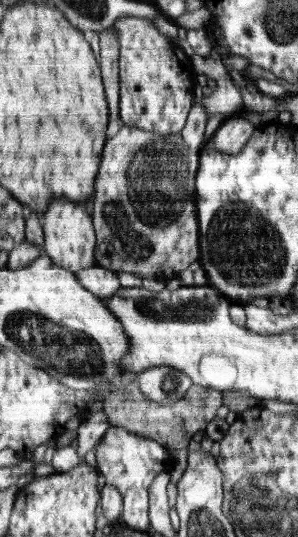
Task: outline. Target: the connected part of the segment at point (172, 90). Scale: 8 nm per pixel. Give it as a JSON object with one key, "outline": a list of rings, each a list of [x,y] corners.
{"outline":[[[124,16],[119,17],[112,23],[112,26],[116,28],[116,34],[120,41],[120,52],[119,52],[119,117],[121,125],[124,126],[134,126],[137,128],[143,128],[146,131],[158,132],[159,134],[178,134],[180,130],[184,128],[184,124],[187,121],[187,116],[191,111],[192,103],[192,94],[195,88],[195,79],[194,79],[194,70],[191,65],[190,57],[184,54],[184,51],[178,46],[176,41],[170,41],[166,39],[166,35],[163,32],[160,32],[160,29],[156,27],[150,19],[140,18],[137,16]]]}

